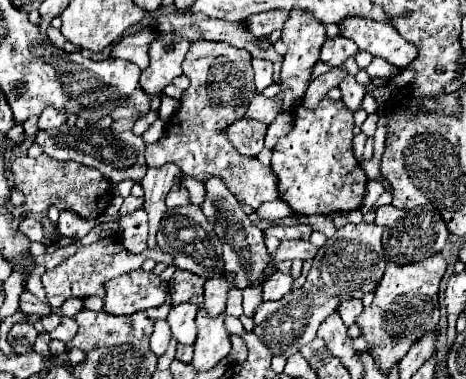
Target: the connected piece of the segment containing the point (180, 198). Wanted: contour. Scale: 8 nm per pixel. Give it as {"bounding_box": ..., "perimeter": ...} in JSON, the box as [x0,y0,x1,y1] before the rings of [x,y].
{"bounding_box":[166,186,190,208],"perimeter":[[[174,186],[170,194],[166,196],[166,206],[175,208],[178,206],[187,206],[190,204],[189,192],[184,186]]]}

